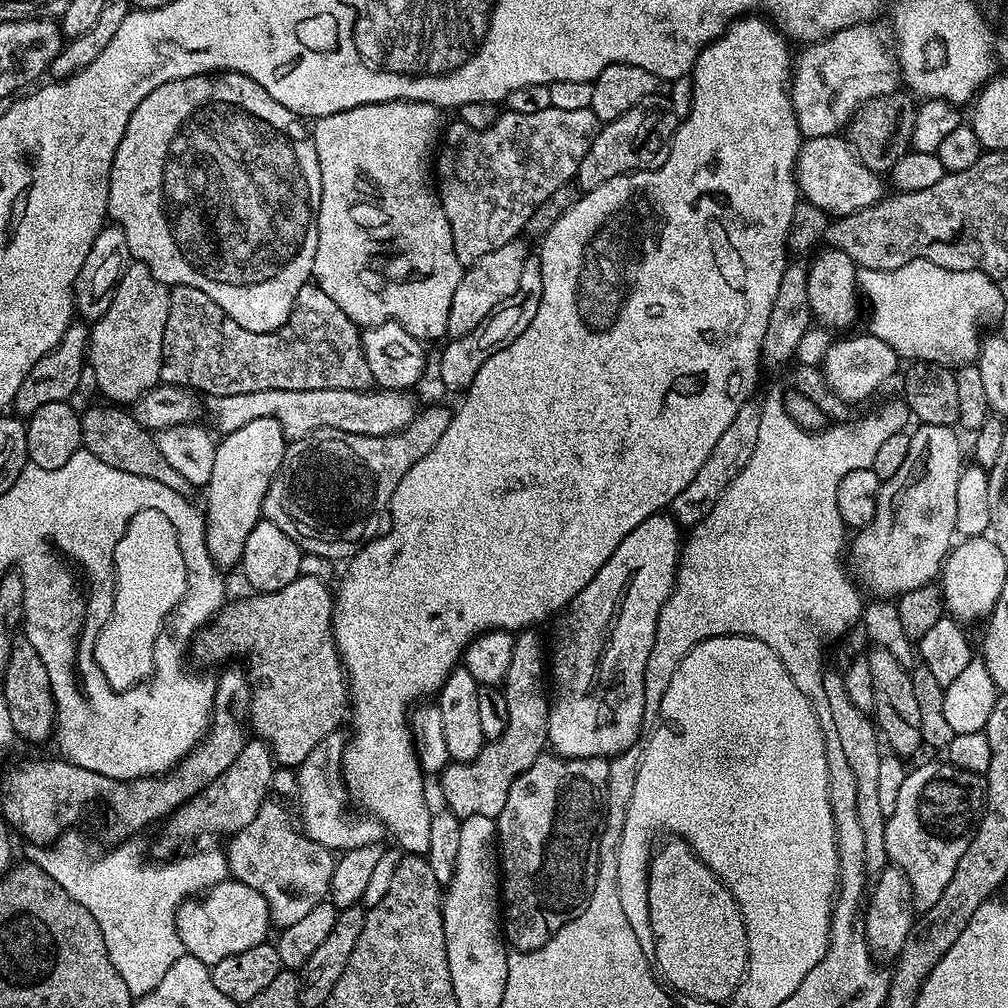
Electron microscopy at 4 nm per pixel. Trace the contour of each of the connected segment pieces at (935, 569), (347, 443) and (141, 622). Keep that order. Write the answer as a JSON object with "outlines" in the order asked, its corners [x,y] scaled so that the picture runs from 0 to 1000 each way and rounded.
{"outlines":[[[[913,421],[910,426],[910,429],[906,428],[903,432],[903,447],[899,449],[899,458],[895,458],[887,474],[873,481],[871,506],[867,514],[843,536],[843,560],[848,574],[858,584],[861,582],[866,587],[864,590],[869,593],[892,593],[903,585],[911,585],[911,581],[926,578],[934,570],[934,563],[945,543],[944,532],[949,531],[949,487],[954,463],[952,437],[947,433],[947,428],[938,423]]],[[[433,401],[414,410],[397,429],[382,433],[364,433],[363,431],[347,431],[343,427],[320,425],[312,427],[299,437],[289,438],[282,445],[280,462],[272,470],[268,482],[262,491],[261,515],[272,518],[280,530],[288,530],[288,534],[298,543],[299,549],[318,552],[321,556],[344,557],[353,551],[366,536],[373,535],[377,524],[377,511],[386,507],[389,491],[399,478],[403,466],[411,462],[431,442],[435,442],[435,435],[442,431],[442,423],[446,423],[449,406],[439,405]]],[[[137,506],[137,510],[129,514],[125,530],[117,534],[113,562],[115,588],[111,611],[101,621],[91,648],[105,677],[109,677],[114,687],[124,687],[151,670],[153,649],[165,616],[174,608],[177,597],[187,584],[185,558],[181,558],[177,530],[169,514],[165,514],[161,506]]]]}

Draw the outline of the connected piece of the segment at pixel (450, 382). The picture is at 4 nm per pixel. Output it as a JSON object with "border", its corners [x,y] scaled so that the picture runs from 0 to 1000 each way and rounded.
{"border":[[[525,252],[518,268],[518,277],[514,280],[514,288],[510,288],[510,292],[506,292],[506,296],[492,305],[473,325],[466,327],[466,331],[443,338],[445,341],[437,349],[438,383],[453,391],[463,389],[470,379],[470,371],[478,367],[478,359],[482,359],[486,351],[494,351],[494,347],[506,343],[506,339],[510,339],[510,335],[514,335],[514,331],[526,323],[530,312],[534,312],[534,300],[538,300],[538,264],[535,253]]]}

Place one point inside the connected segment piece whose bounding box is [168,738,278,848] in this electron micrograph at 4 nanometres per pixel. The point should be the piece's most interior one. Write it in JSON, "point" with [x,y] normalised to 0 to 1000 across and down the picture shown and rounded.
{"point":[227,797]}

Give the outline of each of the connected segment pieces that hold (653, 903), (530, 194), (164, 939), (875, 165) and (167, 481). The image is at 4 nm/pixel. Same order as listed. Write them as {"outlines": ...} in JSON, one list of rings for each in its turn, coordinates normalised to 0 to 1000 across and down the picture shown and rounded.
{"outlines":[[[[663,831],[659,838],[652,840],[647,846],[647,853],[643,857],[643,906],[645,907],[645,923],[649,923],[649,935],[651,943],[649,945],[649,960],[652,965],[668,981],[680,984],[680,989],[688,992],[699,992],[700,994],[712,994],[715,998],[721,997],[722,991],[730,985],[730,980],[734,976],[738,964],[742,961],[742,928],[738,912],[734,906],[734,901],[730,898],[730,892],[724,887],[724,883],[715,874],[714,870],[708,868],[700,858],[690,849],[688,844],[680,833],[674,831]]],[[[546,106],[534,113],[510,113],[500,109],[490,125],[482,129],[470,129],[455,121],[449,121],[445,127],[443,124],[431,159],[431,186],[446,220],[450,252],[457,264],[474,260],[478,252],[486,252],[486,248],[494,248],[494,244],[502,244],[502,240],[513,237],[519,231],[526,212],[530,212],[530,208],[534,208],[534,204],[538,204],[554,185],[570,176],[592,130],[593,120],[586,107],[554,109]]],[[[79,823],[63,825],[51,839],[40,839],[35,842],[34,856],[46,867],[54,871],[73,891],[73,895],[81,895],[89,907],[97,915],[101,923],[101,931],[107,939],[107,945],[111,947],[113,962],[121,967],[123,977],[131,985],[132,989],[144,988],[153,982],[165,968],[173,954],[184,947],[183,937],[175,918],[175,906],[179,904],[180,897],[188,891],[197,890],[199,887],[211,881],[213,877],[227,872],[226,851],[221,844],[218,845],[194,845],[191,849],[179,849],[176,853],[167,853],[164,857],[146,857],[143,854],[143,845],[135,835],[119,835],[108,845],[98,849],[91,842],[91,837],[79,826]]],[[[890,89],[883,95],[868,95],[866,99],[853,104],[845,122],[839,128],[840,138],[853,159],[863,169],[874,173],[884,172],[891,157],[903,150],[910,104],[905,103],[904,94],[896,95],[895,92],[896,90]]],[[[119,403],[105,404],[107,405],[82,406],[79,414],[81,427],[79,438],[82,447],[93,450],[101,458],[105,458],[105,462],[113,462],[113,466],[121,466],[125,470],[137,470],[137,474],[153,474],[161,478],[161,482],[169,482],[169,486],[189,493],[192,481],[185,478],[185,474],[181,474],[181,470],[177,470],[177,466],[173,466],[169,458],[165,458],[161,446],[157,446],[154,432],[142,421],[137,420],[130,408]]]]}

